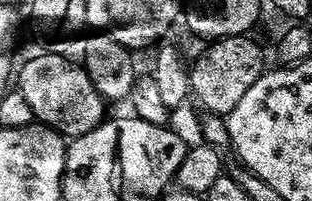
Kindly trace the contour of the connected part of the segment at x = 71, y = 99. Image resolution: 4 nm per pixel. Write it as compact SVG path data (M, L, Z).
M34 55L16 71L16 90L28 101L35 120L63 137L88 133L88 129L102 122L107 114L107 100L96 93L85 67L74 63L69 63L62 55Z

